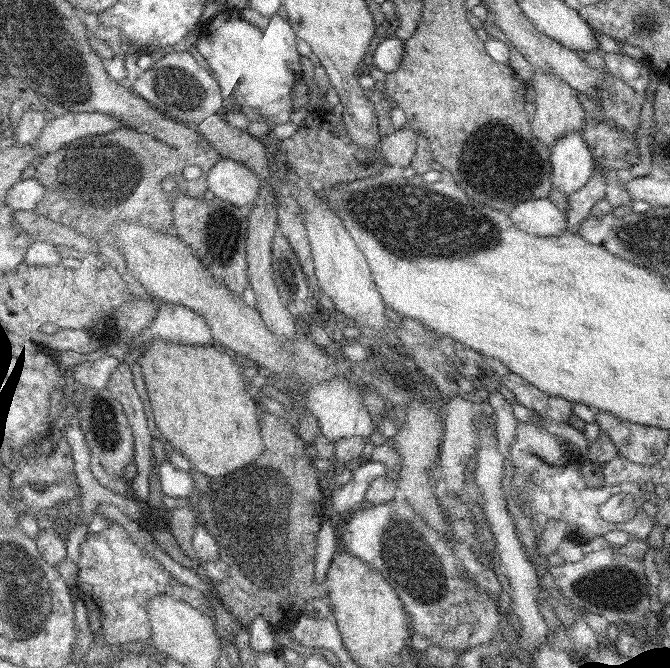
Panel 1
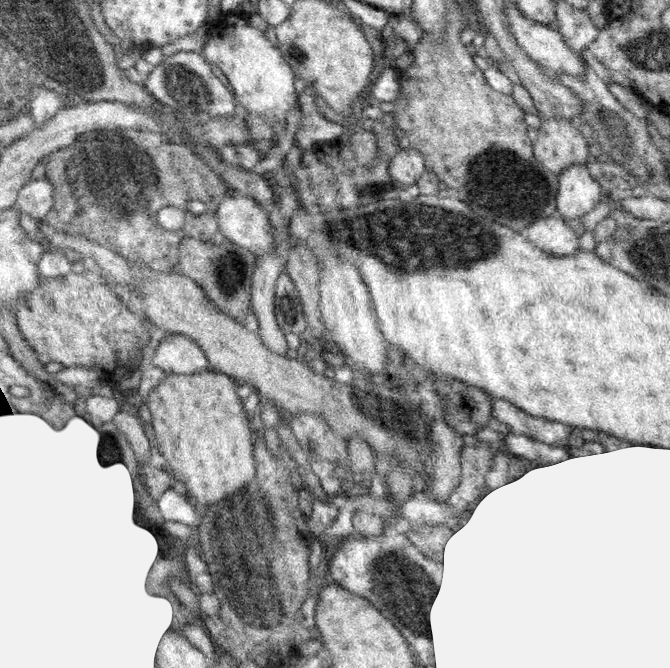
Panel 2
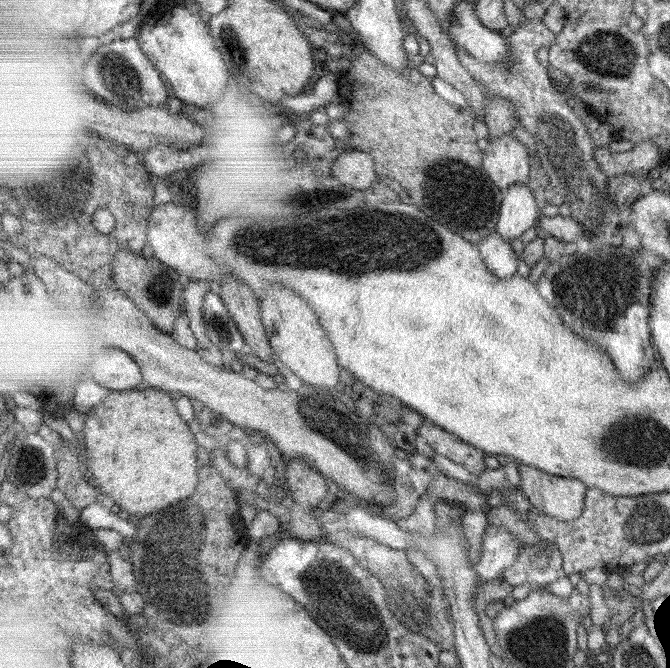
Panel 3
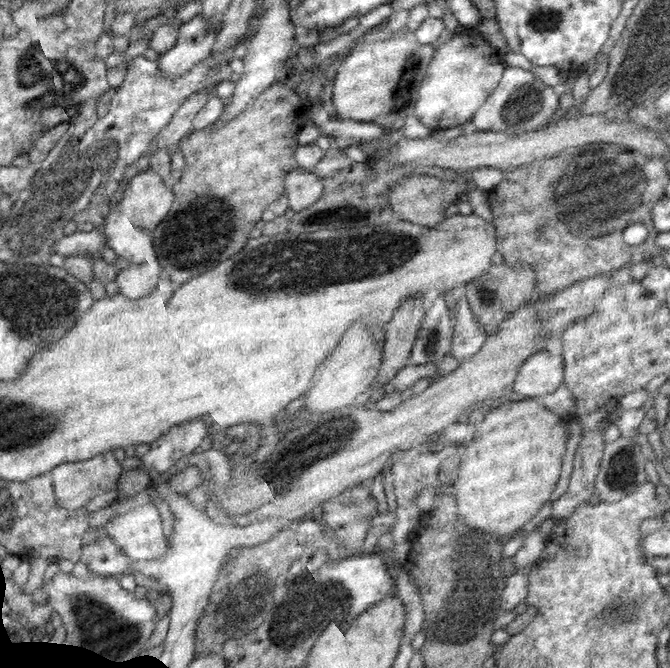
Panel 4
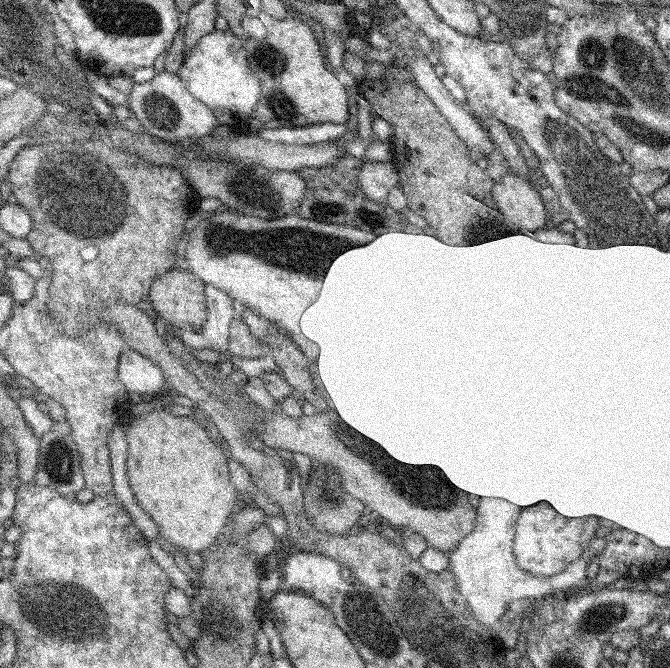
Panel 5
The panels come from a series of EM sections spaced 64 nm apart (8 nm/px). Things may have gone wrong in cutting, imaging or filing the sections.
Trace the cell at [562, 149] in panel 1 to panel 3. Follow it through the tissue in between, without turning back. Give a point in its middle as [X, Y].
[520, 210]

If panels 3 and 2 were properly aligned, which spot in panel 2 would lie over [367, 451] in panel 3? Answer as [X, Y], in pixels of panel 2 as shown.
[428, 436]

